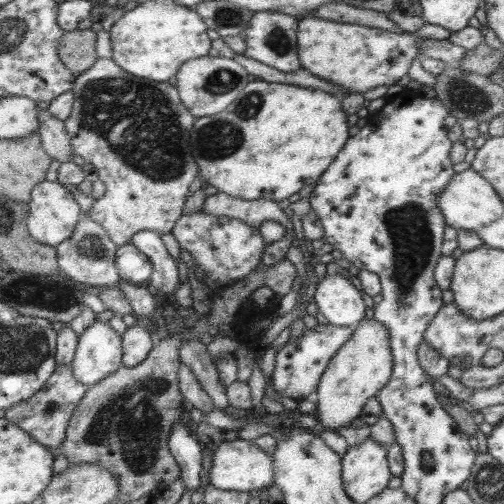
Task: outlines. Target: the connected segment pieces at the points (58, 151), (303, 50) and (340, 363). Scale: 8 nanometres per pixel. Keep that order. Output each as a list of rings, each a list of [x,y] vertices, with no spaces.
[[[37,108],[37,111],[38,133],[46,154],[60,163],[75,160],[64,121],[52,116],[47,109]]]
[[[304,16],[297,28],[297,55],[301,66],[314,76],[338,84],[350,92],[363,94],[376,88],[396,84],[409,74],[411,62],[419,56],[419,38],[447,39],[451,30],[426,23],[413,33],[391,33],[358,23],[332,22],[317,16]]]
[[[374,318],[372,320],[362,320],[354,327],[352,338],[347,340],[330,359],[316,387],[316,396],[318,396],[316,402],[317,420],[323,424],[322,429],[335,431],[338,428],[344,428],[344,426],[351,426],[353,420],[361,415],[366,401],[370,397],[377,396],[380,389],[390,380],[393,373],[393,356],[389,333],[390,331]]]

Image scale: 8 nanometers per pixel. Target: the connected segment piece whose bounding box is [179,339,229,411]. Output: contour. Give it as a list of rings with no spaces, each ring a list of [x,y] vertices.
[[[186,339],[179,350],[181,364],[190,367],[202,388],[210,395],[216,409],[226,410],[229,406],[227,386],[218,379],[216,363],[207,351],[206,345],[198,339]]]

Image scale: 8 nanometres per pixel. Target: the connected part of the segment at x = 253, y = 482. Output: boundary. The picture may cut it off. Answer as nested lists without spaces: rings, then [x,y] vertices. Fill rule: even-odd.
[[[236,439],[223,441],[214,452],[212,468],[208,474],[210,485],[220,490],[249,492],[274,485],[274,461],[254,442]]]

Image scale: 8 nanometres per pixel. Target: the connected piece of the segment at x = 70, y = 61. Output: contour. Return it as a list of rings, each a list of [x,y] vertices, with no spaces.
[[[97,27],[86,30],[65,32],[57,46],[57,51],[64,66],[77,77],[88,70],[99,57],[95,46]]]

